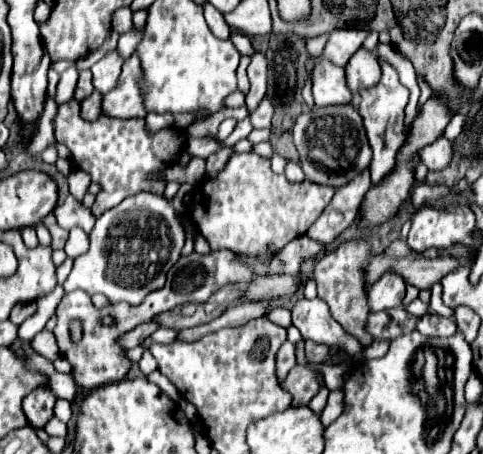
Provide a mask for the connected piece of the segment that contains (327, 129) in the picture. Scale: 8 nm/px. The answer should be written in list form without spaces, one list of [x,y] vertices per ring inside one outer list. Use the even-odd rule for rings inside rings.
[[[339,104],[339,106],[325,106],[311,112],[305,112],[297,118],[293,128],[293,140],[299,150],[299,164],[307,176],[307,180],[315,184],[327,186],[343,186],[353,180],[363,168],[369,166],[371,150],[365,138],[363,120],[359,110],[353,104]],[[337,132],[337,134],[335,134]],[[359,132],[359,134],[355,134]],[[345,142],[345,146],[343,146]]]

